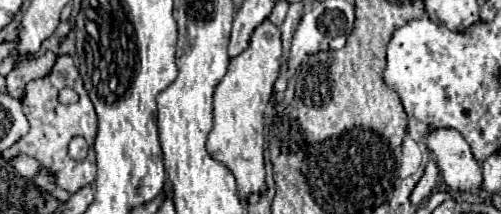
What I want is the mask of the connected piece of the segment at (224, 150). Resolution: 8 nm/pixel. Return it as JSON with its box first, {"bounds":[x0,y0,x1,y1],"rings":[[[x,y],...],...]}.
{"bounds":[206,18,282,198],"rings":[[[268,18],[252,32],[248,48],[230,58],[226,76],[214,88],[214,126],[208,134],[206,148],[208,152],[226,164],[236,176],[238,192],[242,198],[248,198],[252,192],[262,194],[264,184],[264,126],[262,116],[264,108],[270,102],[272,86],[280,74],[282,58],[282,40],[280,28],[274,26]]]}

